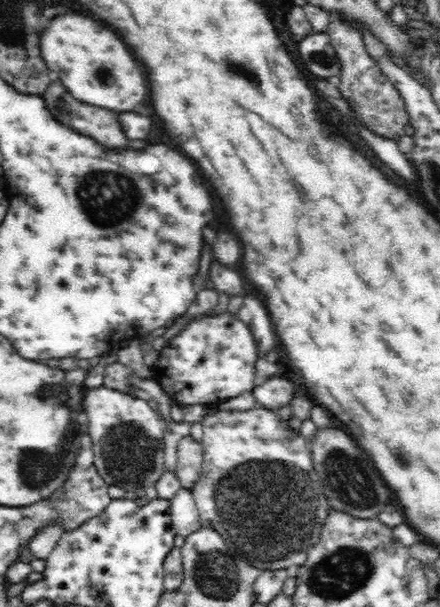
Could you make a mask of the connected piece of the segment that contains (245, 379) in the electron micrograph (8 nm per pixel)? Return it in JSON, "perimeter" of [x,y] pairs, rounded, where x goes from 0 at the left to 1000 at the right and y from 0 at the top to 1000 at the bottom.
{"perimeter":[[[505,516],[502,519],[486,519],[480,522],[477,519],[450,519],[445,522],[432,522],[432,530],[425,534],[425,539],[411,547],[391,555],[384,562],[380,562],[377,570],[361,578],[361,588],[352,595],[352,601],[348,605],[350,621],[348,624],[377,644],[377,647],[386,652],[391,662],[409,664],[416,667],[486,667],[498,666],[505,661],[514,661],[539,652],[555,646],[564,646],[564,643],[575,643],[586,634],[586,616],[582,598],[589,590],[586,572],[582,567],[582,560],[577,560],[577,552],[568,544],[566,537],[559,537],[555,530],[550,530],[536,517],[527,516]]]}

